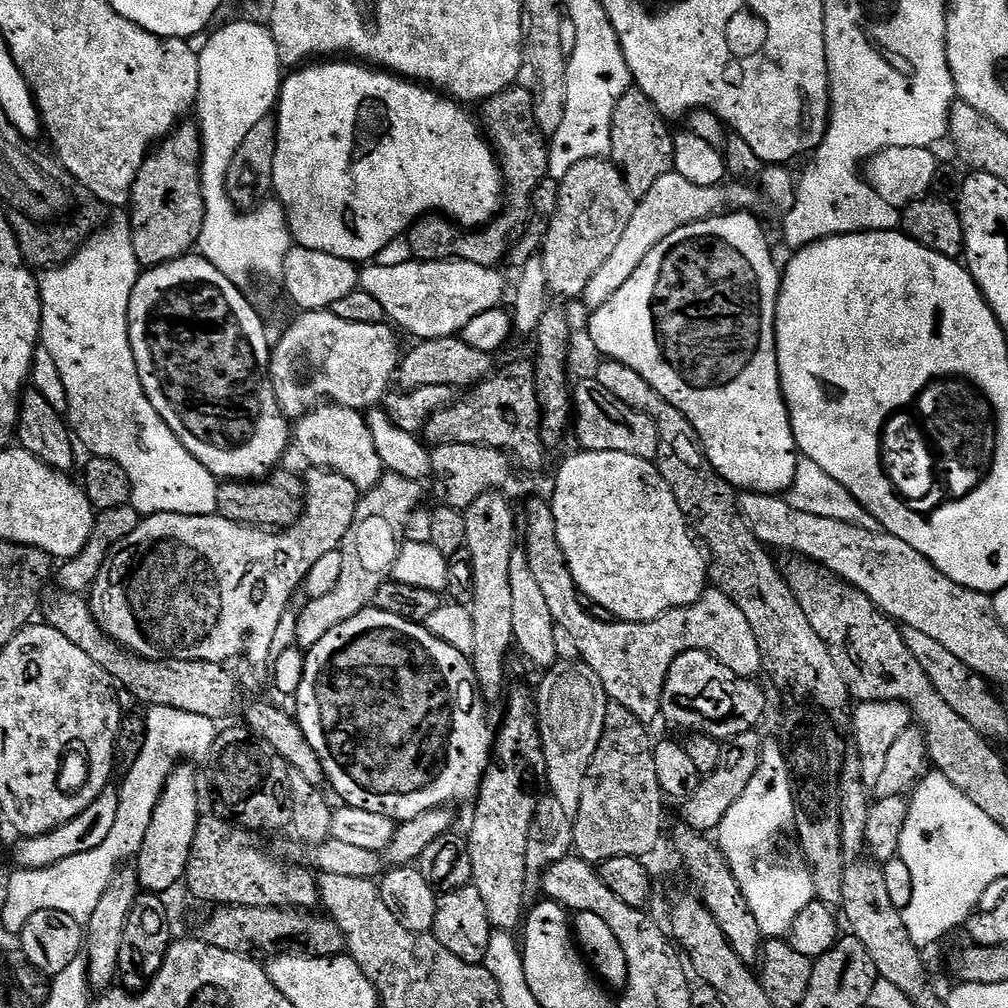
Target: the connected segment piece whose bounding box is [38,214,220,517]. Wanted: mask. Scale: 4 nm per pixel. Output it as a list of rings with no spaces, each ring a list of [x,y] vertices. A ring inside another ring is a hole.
[[[124,214],[113,215],[116,216],[113,220],[111,217],[103,228],[93,232],[88,237],[88,241],[78,249],[76,255],[71,260],[39,273],[38,283],[40,285],[40,305],[42,306],[40,344],[50,352],[51,357],[54,358],[55,365],[58,366],[58,373],[61,375],[62,383],[66,388],[66,395],[69,398],[66,419],[71,431],[74,433],[75,439],[81,445],[84,443],[89,448],[89,453],[92,456],[105,456],[111,460],[116,460],[118,466],[122,466],[122,470],[126,470],[126,478],[130,478],[130,486],[132,487],[132,499],[130,501],[132,509],[139,512],[141,517],[153,516],[154,514],[214,516],[217,515],[216,507],[218,506],[218,490],[220,489],[217,477],[213,476],[210,470],[206,470],[206,466],[202,466],[202,462],[198,462],[198,458],[194,458],[194,454],[190,454],[190,450],[186,450],[186,446],[182,446],[182,442],[176,437],[174,430],[170,430],[170,426],[166,426],[166,422],[160,417],[158,410],[154,410],[150,398],[146,398],[144,387],[138,378],[138,366],[134,362],[134,354],[132,353],[130,338],[128,337],[128,311],[130,310],[130,294],[134,290],[136,280],[140,277],[142,266],[138,262],[138,258],[134,258],[132,225],[129,217],[120,215]]]

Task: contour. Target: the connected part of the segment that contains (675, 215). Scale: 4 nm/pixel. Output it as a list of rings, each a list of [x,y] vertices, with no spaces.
[[[667,172],[662,178],[654,182],[653,189],[641,197],[636,204],[634,214],[631,215],[630,223],[622,234],[618,247],[606,258],[606,263],[590,278],[582,297],[584,303],[591,310],[606,306],[626,282],[630,282],[630,274],[646,262],[646,254],[654,250],[658,242],[682,226],[693,224],[696,221],[705,220],[708,217],[719,215],[724,209],[749,211],[756,200],[756,192],[751,185],[744,182],[730,182],[723,186],[702,187],[695,186],[694,182],[687,181],[677,172]]]

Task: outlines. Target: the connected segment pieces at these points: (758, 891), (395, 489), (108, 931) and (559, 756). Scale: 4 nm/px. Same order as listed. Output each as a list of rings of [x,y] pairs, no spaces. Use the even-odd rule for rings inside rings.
[[[765,746],[758,774],[754,774],[742,798],[730,806],[726,818],[722,818],[720,827],[714,832],[734,878],[738,878],[738,886],[750,910],[754,910],[758,930],[765,938],[787,937],[794,926],[794,918],[798,918],[798,914],[810,906],[816,895],[812,877],[803,867],[795,868],[792,864],[779,864],[772,860],[772,851],[780,840],[780,832],[787,828],[789,831],[796,818],[792,792],[792,775],[785,753],[772,752]]]
[[[390,471],[373,488],[361,495],[360,504],[356,507],[356,517],[346,530],[344,543],[338,551],[342,554],[342,578],[338,578],[338,586],[330,590],[330,594],[322,594],[322,598],[308,600],[308,609],[298,616],[295,643],[305,649],[330,634],[334,626],[342,626],[346,618],[354,618],[354,614],[363,612],[375,601],[378,590],[389,583],[392,567],[400,553],[400,545],[405,543],[404,531],[408,516],[421,507],[424,496],[421,481],[411,480]]]
[[[120,866],[110,878],[109,885],[102,893],[102,898],[98,899],[98,906],[95,907],[94,914],[90,916],[86,924],[88,984],[92,990],[107,990],[117,983],[120,971],[118,954],[122,954],[122,930],[126,930],[126,918],[141,891],[140,879],[135,867]]]
[[[579,658],[561,659],[541,676],[544,677],[540,680],[540,689],[535,689],[534,695],[540,718],[540,737],[546,754],[543,764],[548,768],[546,784],[552,787],[551,795],[561,803],[562,810],[568,816],[575,817],[582,803],[583,782],[586,781],[591,760],[602,741],[609,699],[598,674],[594,674],[594,670],[590,670],[590,666]]]

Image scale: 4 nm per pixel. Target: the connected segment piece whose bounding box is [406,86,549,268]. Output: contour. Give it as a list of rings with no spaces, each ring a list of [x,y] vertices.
[[[513,86],[505,92],[494,94],[479,105],[478,123],[485,140],[492,145],[493,152],[500,162],[504,177],[504,203],[497,216],[475,230],[458,230],[452,222],[432,224],[433,217],[420,217],[406,233],[414,260],[438,262],[439,260],[461,260],[474,262],[474,266],[496,268],[508,260],[510,250],[522,242],[522,234],[532,226],[532,199],[543,180],[548,175],[548,145],[538,122],[534,118],[534,98],[530,88]]]

